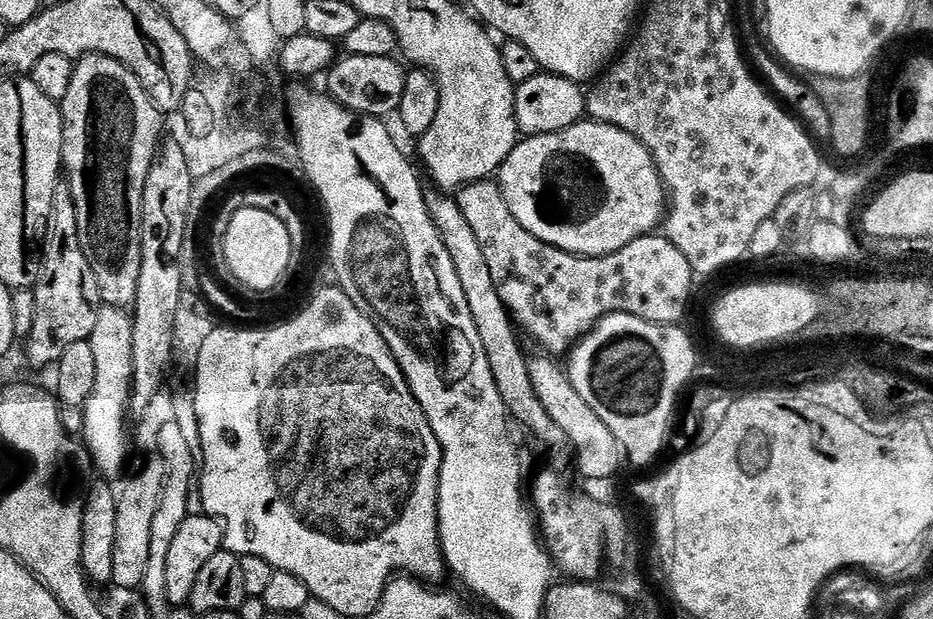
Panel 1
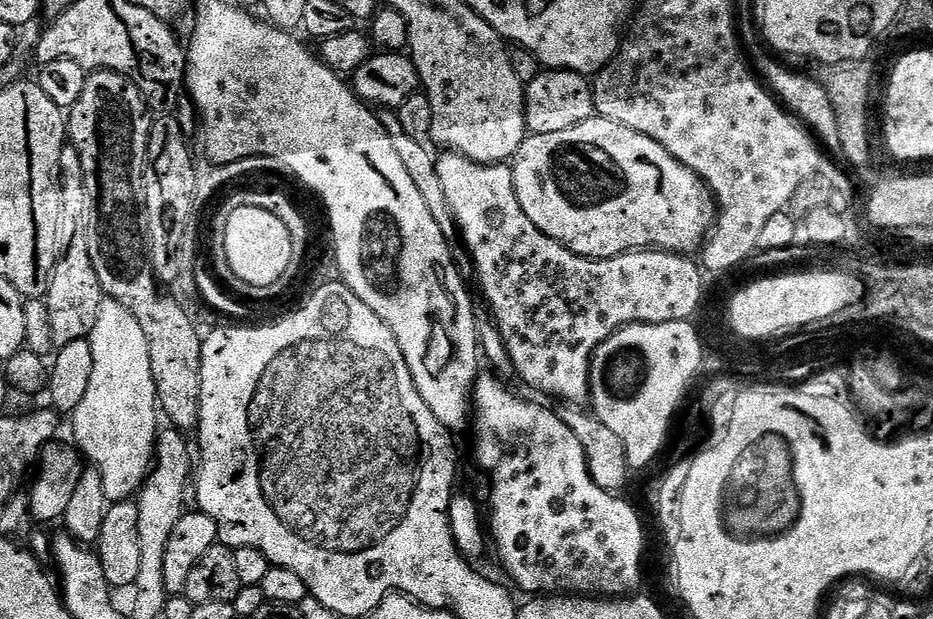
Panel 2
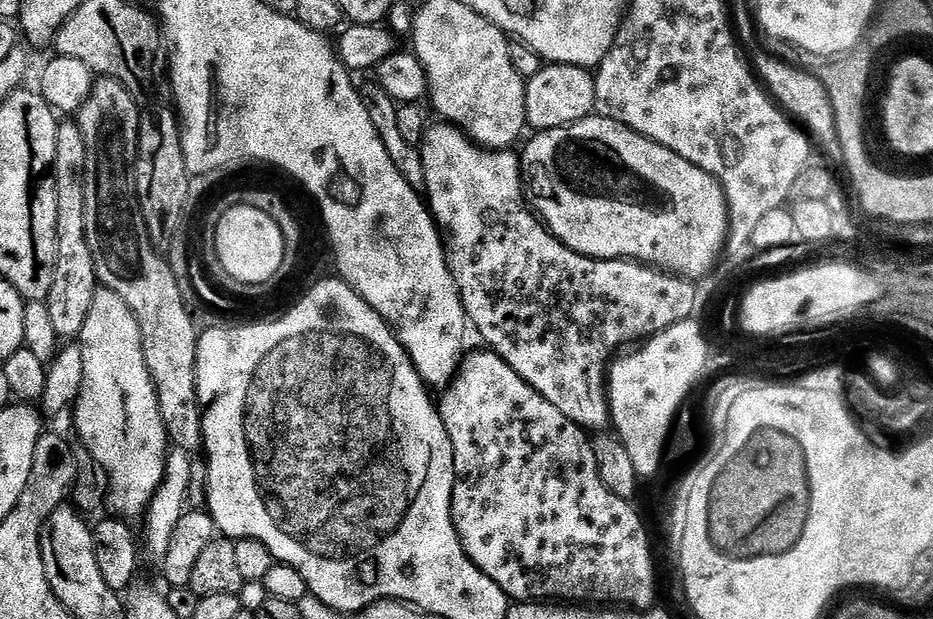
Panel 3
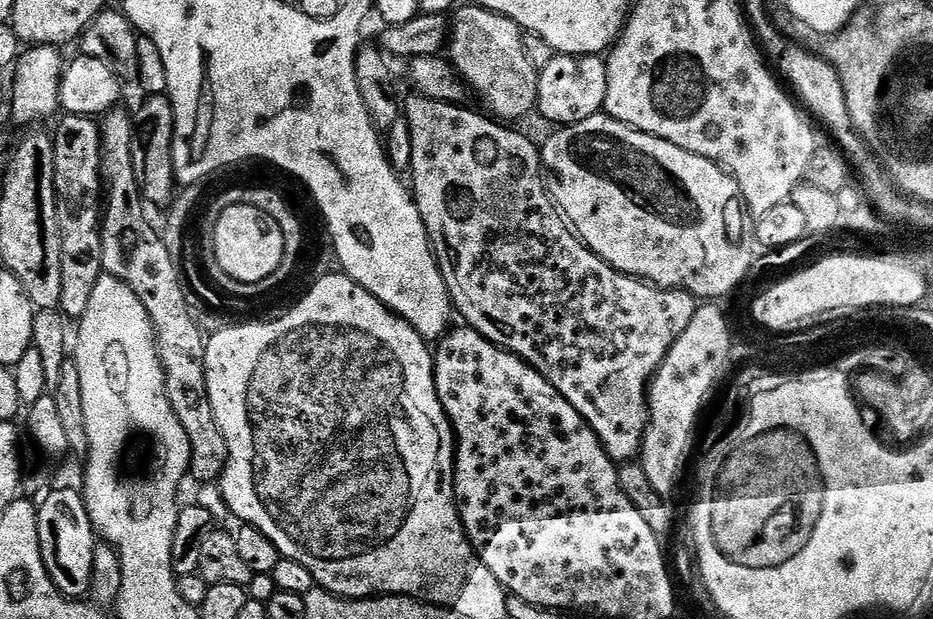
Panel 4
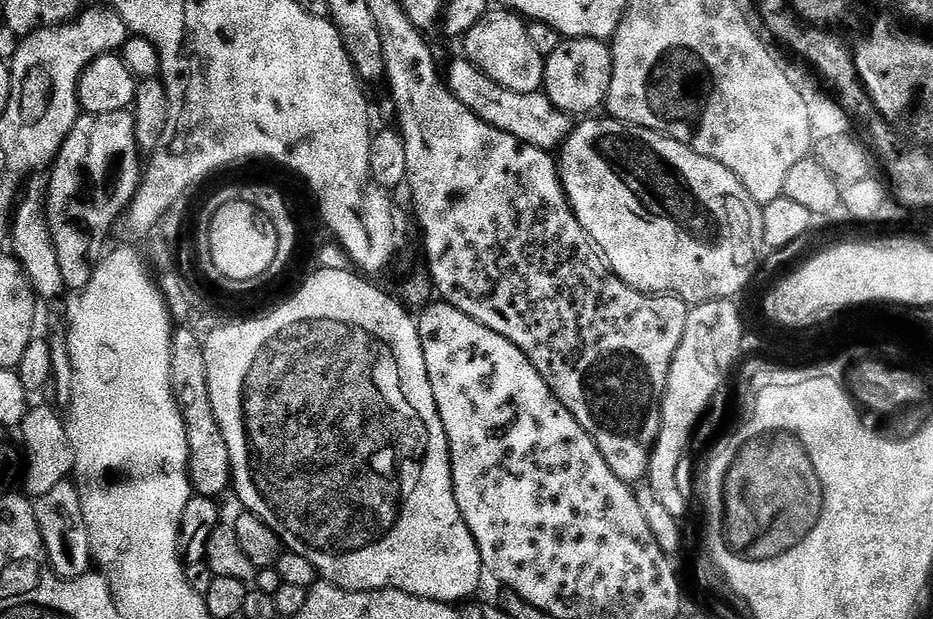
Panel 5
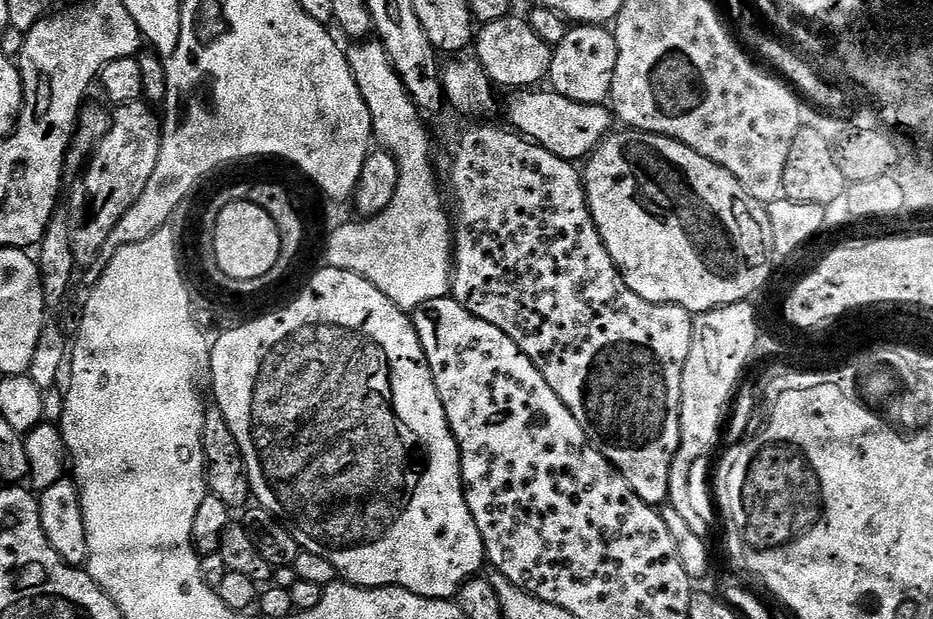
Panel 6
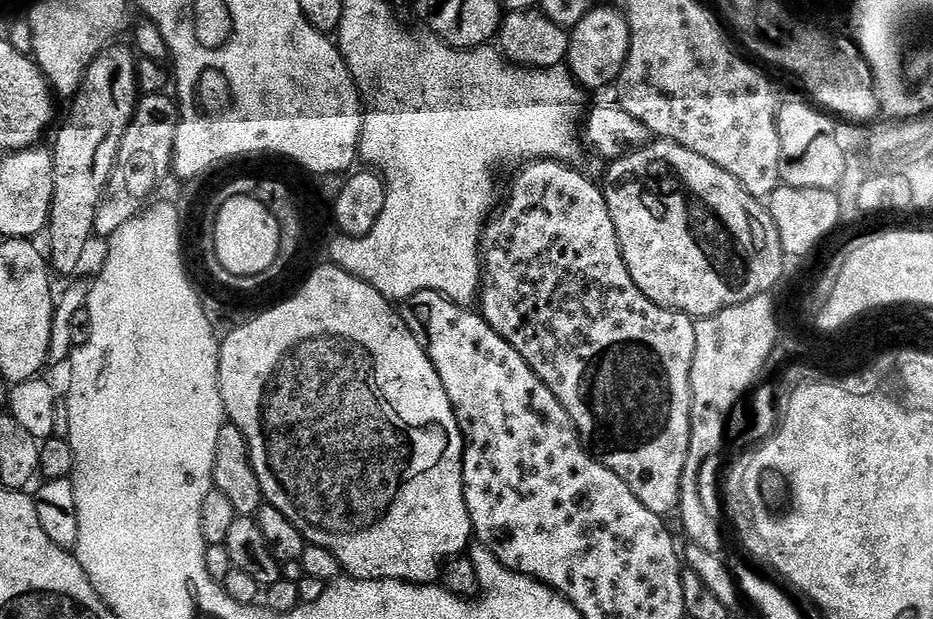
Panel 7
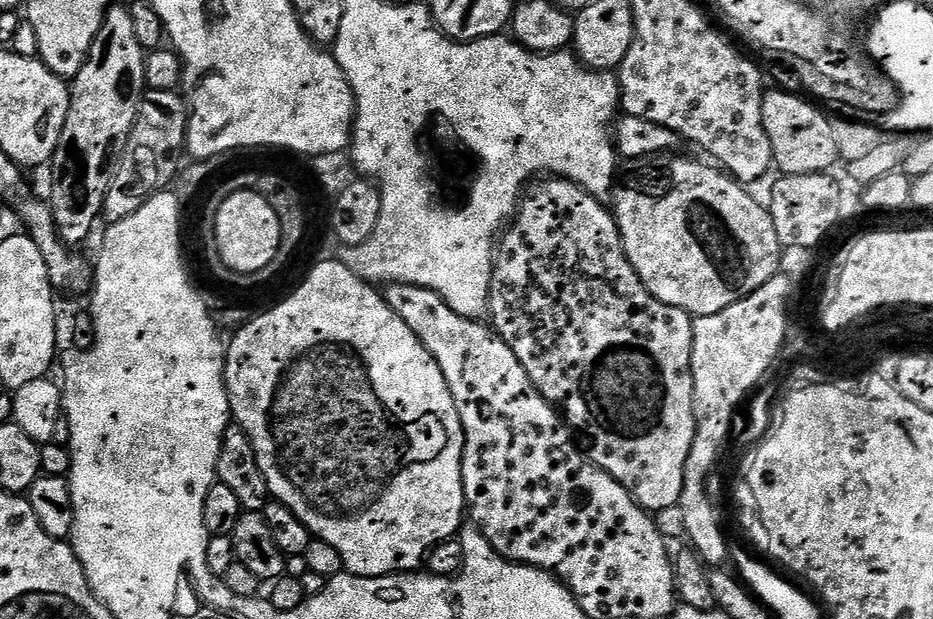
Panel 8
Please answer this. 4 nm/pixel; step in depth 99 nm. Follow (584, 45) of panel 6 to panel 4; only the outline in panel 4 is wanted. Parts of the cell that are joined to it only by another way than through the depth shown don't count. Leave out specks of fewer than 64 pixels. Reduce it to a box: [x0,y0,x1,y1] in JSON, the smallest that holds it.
[536,55,606,126]

